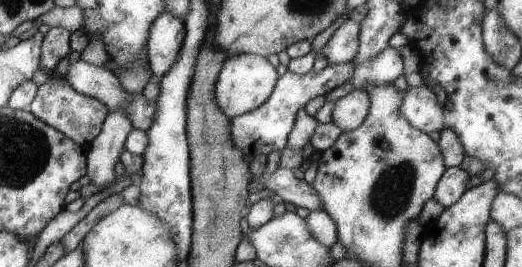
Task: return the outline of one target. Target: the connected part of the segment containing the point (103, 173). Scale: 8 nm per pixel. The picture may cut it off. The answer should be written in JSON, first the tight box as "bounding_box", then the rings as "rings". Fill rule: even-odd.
{"bounding_box":[84,109,132,192],"rings":[[[121,109],[108,113],[100,132],[85,147],[87,159],[84,175],[98,192],[115,182],[118,176],[115,173],[115,164],[119,161],[124,139],[132,128]]]}

